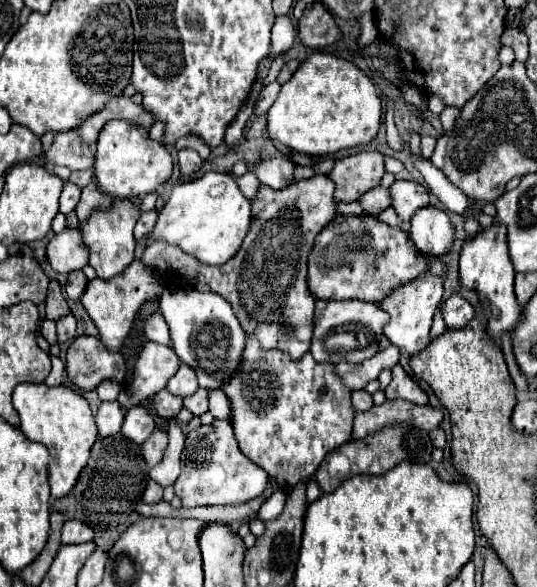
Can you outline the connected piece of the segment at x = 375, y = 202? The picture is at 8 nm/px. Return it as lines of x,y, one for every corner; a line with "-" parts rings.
377,186
377,188
369,190
369,192
365,192
357,202
363,206
363,210
367,214
373,214
373,216
377,216
377,212
381,212
383,208
391,206
387,188
383,188
383,186

